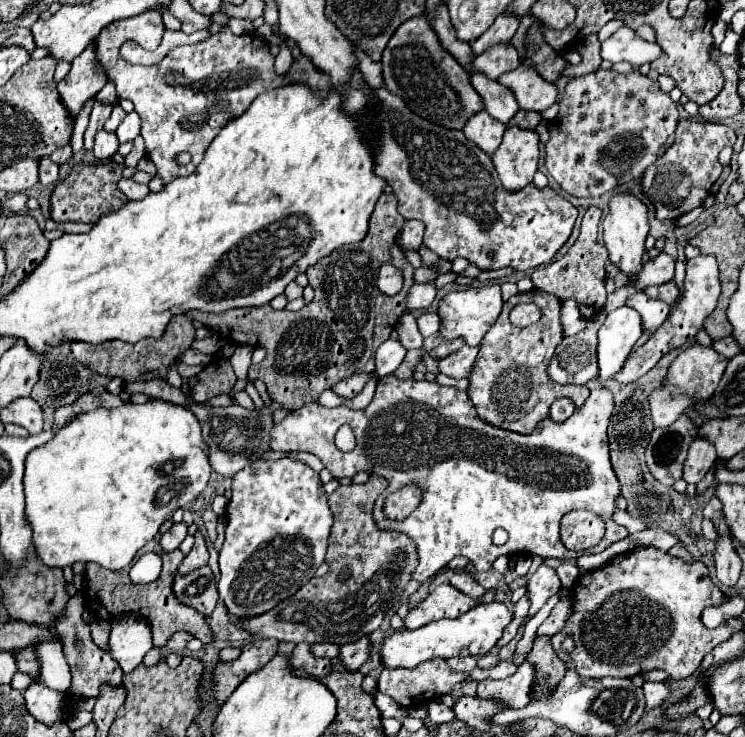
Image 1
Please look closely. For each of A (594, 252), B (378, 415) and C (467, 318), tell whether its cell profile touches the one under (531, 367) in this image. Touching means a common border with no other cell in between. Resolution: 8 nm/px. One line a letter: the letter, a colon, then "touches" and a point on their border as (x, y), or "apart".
A: touches (549, 292)
B: touches (498, 426)
C: touches (492, 324)

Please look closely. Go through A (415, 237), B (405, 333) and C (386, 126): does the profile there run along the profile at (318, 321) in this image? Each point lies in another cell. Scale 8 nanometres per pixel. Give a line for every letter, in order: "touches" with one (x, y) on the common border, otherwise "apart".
A: touches (397, 237)
B: touches (398, 320)
C: touches (397, 207)

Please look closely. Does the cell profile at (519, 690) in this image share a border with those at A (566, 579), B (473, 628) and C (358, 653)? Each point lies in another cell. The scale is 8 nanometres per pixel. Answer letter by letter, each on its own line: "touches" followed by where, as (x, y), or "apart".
A: apart
B: apart
C: apart

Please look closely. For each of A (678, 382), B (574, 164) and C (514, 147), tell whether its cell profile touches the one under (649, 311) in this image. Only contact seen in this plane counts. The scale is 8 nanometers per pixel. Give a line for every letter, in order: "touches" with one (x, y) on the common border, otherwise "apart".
A: apart
B: apart
C: apart

